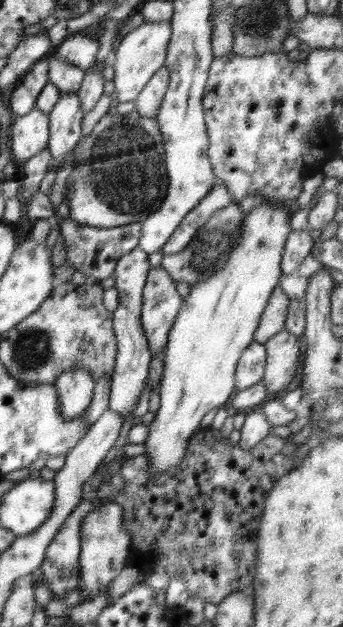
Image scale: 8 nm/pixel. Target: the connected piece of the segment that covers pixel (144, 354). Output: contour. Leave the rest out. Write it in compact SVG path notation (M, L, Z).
M138 247L133 248L119 258L114 270L115 285L119 291L119 304L114 310L112 326L116 338L115 368L110 379L110 397L108 408L121 413L125 418L136 409L142 398L142 392L147 390L145 383L148 375L152 354L141 326L140 314L142 309L142 292L147 275L151 271L149 256Z

